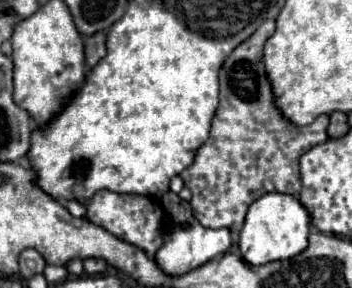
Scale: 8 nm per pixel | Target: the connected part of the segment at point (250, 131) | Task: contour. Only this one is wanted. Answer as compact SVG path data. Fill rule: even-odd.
M267 19L257 31L255 35L251 35L251 39L243 41L225 61L225 65L221 67L219 73L219 81L221 81L221 103L219 109L213 117L213 125L211 125L211 135L205 141L205 145L197 151L195 161L189 169L181 171L179 177L183 179L185 187L191 189L193 197L189 201L191 209L193 209L193 217L203 225L203 227L211 227L211 229L229 229L231 233L239 233L243 227L243 219L247 213L247 207L263 197L265 193L289 193L289 195L297 195L301 191L301 177L299 177L299 157L303 153L307 153L311 147L321 145L329 139L327 135L327 125L329 125L329 115L321 115L317 117L311 125L299 127L295 123L291 123L281 109L275 105L275 95L271 89L271 83L267 79L265 73L265 65L263 65L263 45L265 41L273 35L275 31L275 21Z

